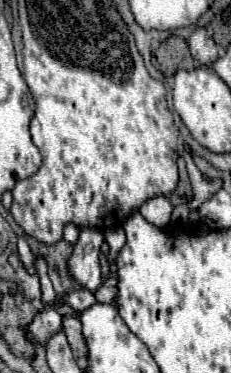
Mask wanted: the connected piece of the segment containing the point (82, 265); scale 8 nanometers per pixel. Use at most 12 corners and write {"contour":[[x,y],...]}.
{"contour":[[84,228],[70,256],[70,274],[88,290],[102,284],[100,230]]}

